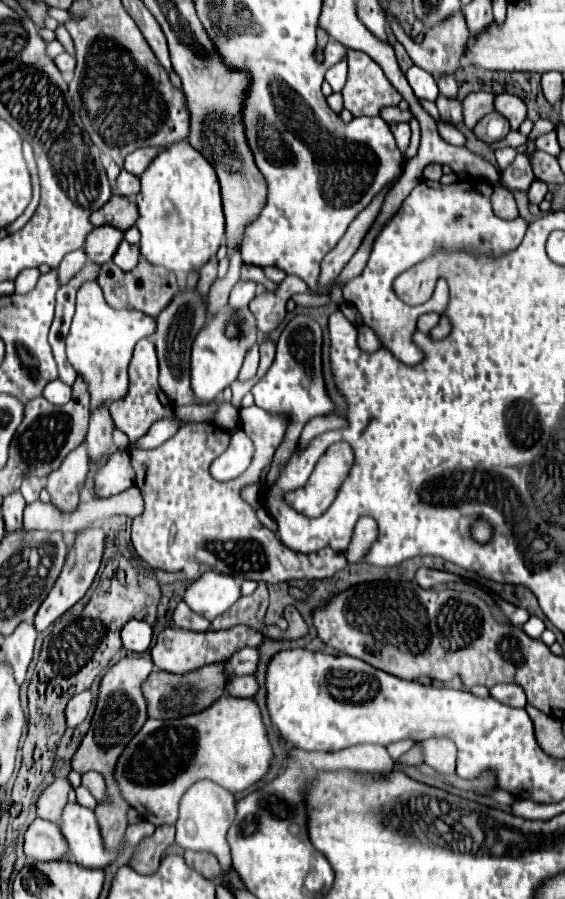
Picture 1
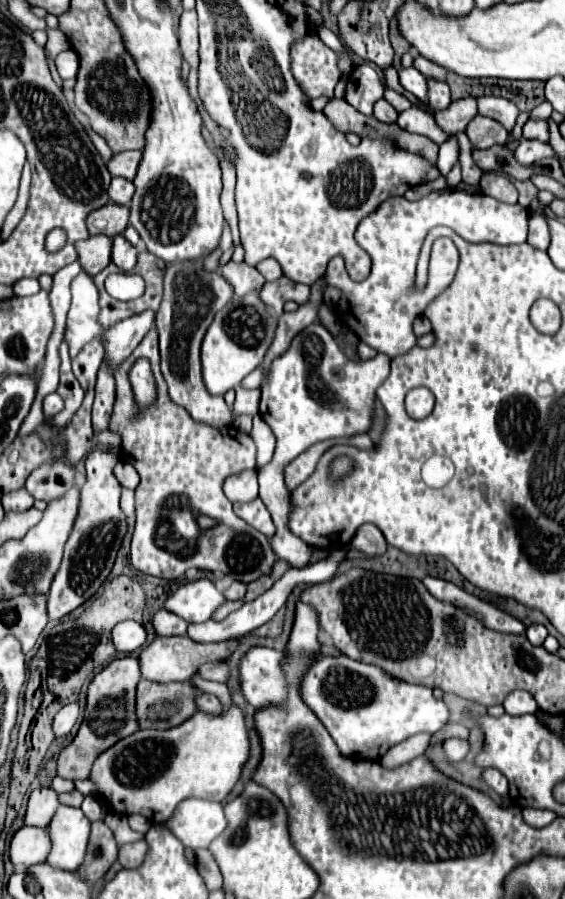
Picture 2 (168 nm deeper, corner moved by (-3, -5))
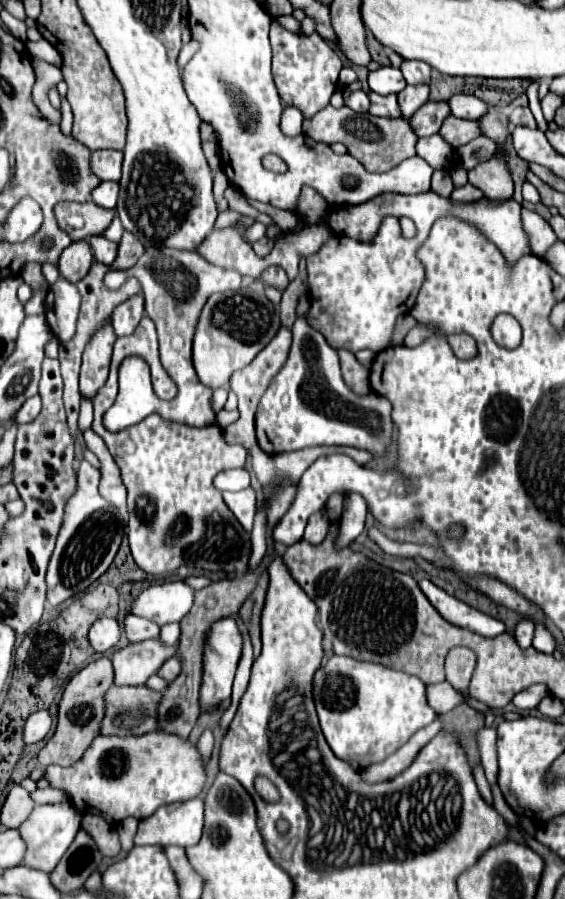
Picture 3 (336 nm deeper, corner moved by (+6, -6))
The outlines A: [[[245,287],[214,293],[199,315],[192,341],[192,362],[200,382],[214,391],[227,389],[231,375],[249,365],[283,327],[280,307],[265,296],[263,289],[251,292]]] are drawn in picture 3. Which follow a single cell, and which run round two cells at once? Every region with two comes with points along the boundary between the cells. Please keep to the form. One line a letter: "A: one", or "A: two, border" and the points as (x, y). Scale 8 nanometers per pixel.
A: one

